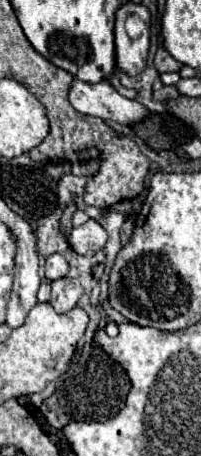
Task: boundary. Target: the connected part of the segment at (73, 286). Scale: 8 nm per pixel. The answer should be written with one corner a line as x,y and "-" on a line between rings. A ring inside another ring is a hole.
63,277
63,279
57,279
57,281
51,283
51,299
49,299
49,303
53,305
53,309
57,313
67,313
77,305
81,295
83,295
81,283
77,279

